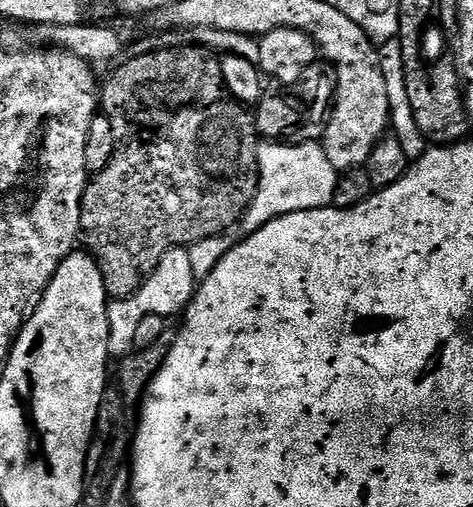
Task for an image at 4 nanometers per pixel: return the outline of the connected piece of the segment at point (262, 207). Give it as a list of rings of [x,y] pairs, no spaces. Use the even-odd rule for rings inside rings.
[[[265,141],[257,149],[256,162],[260,166],[260,179],[254,200],[248,205],[244,217],[227,234],[219,234],[187,247],[190,264],[194,268],[197,280],[210,276],[210,272],[222,260],[222,256],[226,256],[226,252],[230,252],[242,236],[258,232],[266,224],[270,224],[270,220],[294,212],[320,210],[324,206],[332,205],[338,172],[334,164],[326,160],[326,152],[319,141],[295,144]]]

